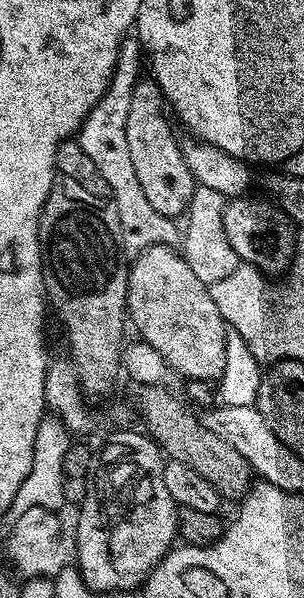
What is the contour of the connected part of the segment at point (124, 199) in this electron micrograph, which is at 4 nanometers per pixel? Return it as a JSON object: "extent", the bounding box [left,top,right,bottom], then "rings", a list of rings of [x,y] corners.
{"extent":[77,36,181,259],"rings":[[[136,36],[123,37],[119,55],[116,57],[116,66],[109,78],[108,89],[85,117],[77,132],[78,145],[83,148],[91,163],[98,168],[99,175],[111,187],[112,199],[119,217],[121,252],[129,259],[137,257],[142,250],[153,245],[176,244],[181,237],[178,222],[172,217],[161,215],[148,202],[147,195],[136,178],[135,167],[132,166],[131,154],[128,152],[126,120],[133,87],[143,71],[141,61],[143,65],[143,50]]]}

